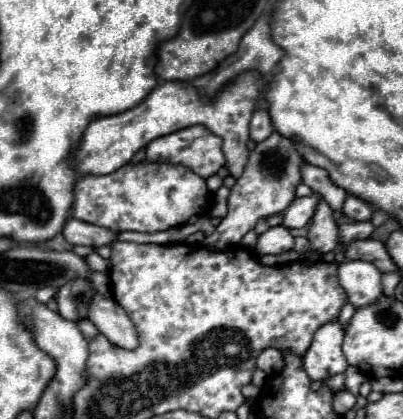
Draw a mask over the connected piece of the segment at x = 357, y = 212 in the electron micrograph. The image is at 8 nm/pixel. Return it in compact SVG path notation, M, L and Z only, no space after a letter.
M347 196L345 204L343 204L343 212L353 218L353 220L371 220L371 206L367 202L361 202L361 198L357 196Z

